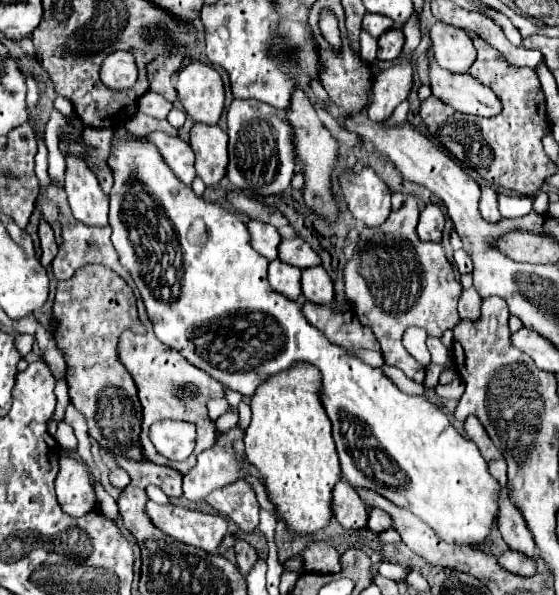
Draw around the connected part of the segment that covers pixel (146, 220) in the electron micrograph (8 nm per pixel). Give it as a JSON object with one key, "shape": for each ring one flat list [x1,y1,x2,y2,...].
{"shape":[[138,137,114,141,108,165,114,173,114,187,110,191,112,243,140,291,156,337,164,345,176,349,194,367,246,397,252,397,260,383,270,375,288,369,294,361,316,365,322,373,322,403,332,421,344,479,354,487,372,489,394,505,412,511,446,543,472,547,486,543,498,517,500,483,490,475,488,463,480,455,476,443,462,437,442,409,426,397,402,393,380,369,374,369,348,355,348,351,328,343,328,339,304,319,298,301,274,295,266,279,268,259,254,253,248,245,246,223,230,209,206,203,202,197,194,195,190,187,166,169,166,163,152,143]]}

